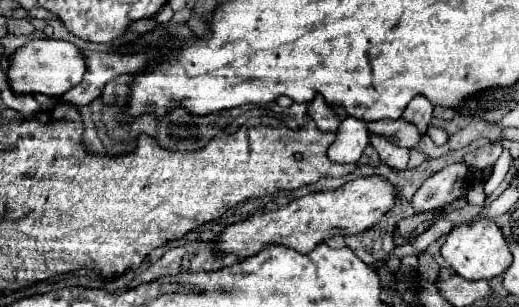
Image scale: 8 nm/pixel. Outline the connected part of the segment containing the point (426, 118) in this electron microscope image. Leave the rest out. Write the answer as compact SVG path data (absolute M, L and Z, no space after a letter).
M422 95L414 97L414 99L410 101L410 107L406 107L402 119L404 119L406 123L416 125L418 131L420 131L420 135L424 137L424 135L426 135L426 129L428 129L428 125L430 125L430 121L432 121L432 105L430 105L430 101L424 99Z

